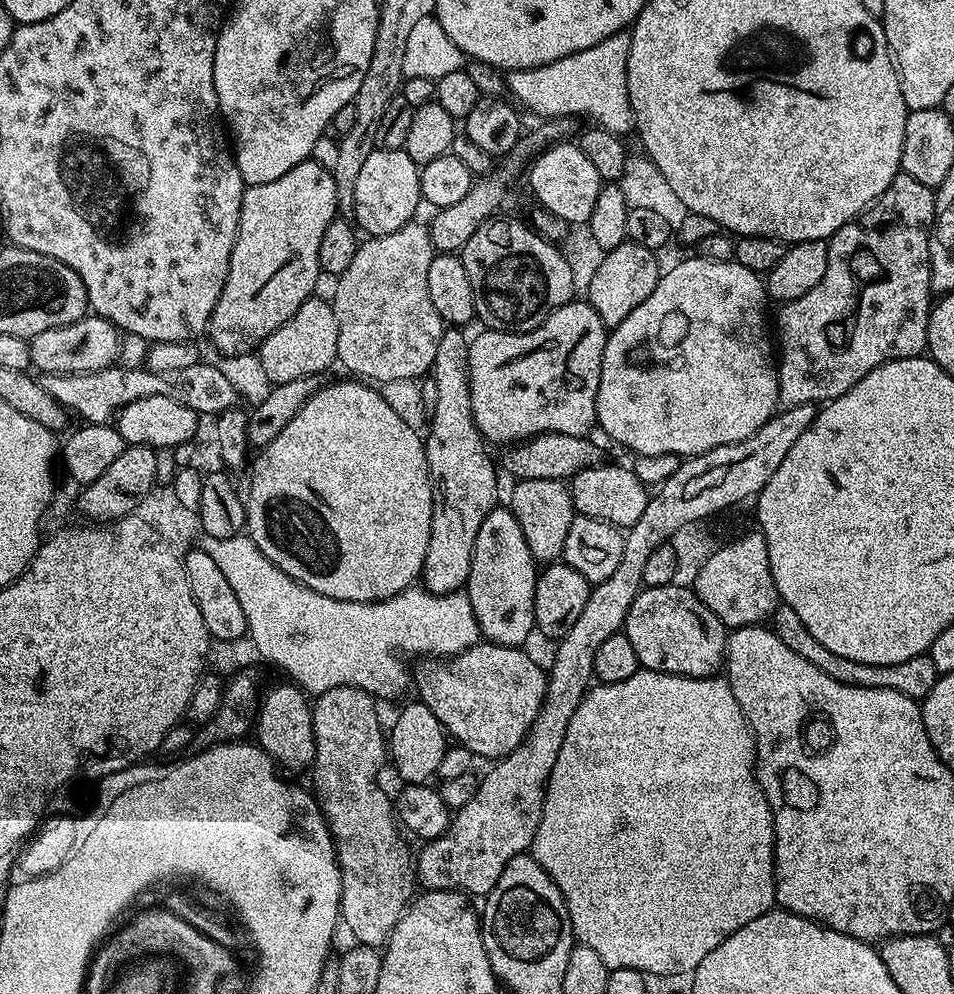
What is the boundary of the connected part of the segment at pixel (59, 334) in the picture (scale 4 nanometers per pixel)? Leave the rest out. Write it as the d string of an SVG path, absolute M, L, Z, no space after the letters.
M89 314L78 322L70 322L66 326L54 326L50 330L42 330L42 334L31 337L28 349L32 359L31 367L37 373L57 372L97 372L103 368L113 367L117 363L116 355L120 352L121 333L116 325L102 317Z

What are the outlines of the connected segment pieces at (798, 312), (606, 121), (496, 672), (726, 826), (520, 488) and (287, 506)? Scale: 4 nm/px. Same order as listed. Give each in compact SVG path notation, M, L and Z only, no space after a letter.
M903 170L890 182L890 186L884 191L879 200L863 213L864 224L853 222L842 226L830 237L828 250L828 261L826 262L826 275L822 282L810 290L810 294L802 294L802 298L789 300L779 305L780 313L774 316L774 328L780 331L778 336L778 371L780 374L780 404L784 408L793 408L799 404L810 404L813 402L827 402L846 394L850 386L854 386L870 370L887 360L905 360L911 356L921 355L928 346L928 314L934 303L934 293L930 286L930 238L932 236L932 221L936 218L936 193L933 189L926 187L918 178L910 178Z
M627 28L598 42L598 46L594 46L590 50L578 50L578 54L558 58L558 62L550 62L546 66L537 68L518 68L509 71L507 76L508 88L513 92L511 95L521 105L524 103L530 111L537 112L540 118L589 116L592 119L589 121L595 122L613 135L626 136L628 132L633 133L636 129L636 119L633 107L630 106L629 87L626 85L626 64L629 62L631 37L632 31Z
M481 642L462 650L456 656L447 658L424 658L416 668L416 688L420 691L419 703L426 705L438 718L438 722L449 737L452 736L459 747L472 752L473 757L480 756L487 762L495 762L510 754L524 741L534 718L538 718L544 705L544 695L548 689L545 669L539 668L524 653L523 647L511 648L491 642Z
M641 670L630 674L626 682L597 683L589 687L578 710L574 710L574 718L566 729L566 738L562 738L562 750L558 750L558 758L548 775L542 822L538 822L530 854L558 886L566 902L573 937L579 943L590 946L590 950L594 950L594 954L598 954L610 970L629 968L649 977L687 977L695 972L702 958L706 958L714 946L726 942L734 930L742 930L746 922L754 922L754 918L762 918L762 914L777 907L776 835L768 799L756 779L755 754L756 738L752 734L752 725L742 714L738 698L734 698L734 690L730 690L727 679L671 676L668 672Z
M550 478L516 480L513 485L510 510L514 518L518 518L522 534L526 534L526 544L530 546L530 554L537 562L559 561L564 554L564 543L566 534L570 530L570 522L578 515L572 504L571 487L565 481Z
M344 378L337 384L321 387L315 392L286 422L282 434L274 438L265 448L259 449L260 456L251 465L252 489L246 492L246 532L252 537L253 542L290 578L299 584L305 584L310 590L318 590L318 594L326 594L326 598L345 600L346 602L362 602L373 604L379 600L388 600L392 596L413 587L421 579L424 563L426 562L426 546L430 546L430 522L432 521L432 475L428 472L428 459L424 453L424 440L396 413L396 408L380 392L375 392L373 385L361 382L356 378Z

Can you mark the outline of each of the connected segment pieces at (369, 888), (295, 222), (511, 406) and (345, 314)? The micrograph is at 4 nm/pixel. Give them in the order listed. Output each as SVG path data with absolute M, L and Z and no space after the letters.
M338 686L334 690L326 690L315 697L312 709L312 725L314 726L314 738L316 739L316 756L312 760L310 775L312 775L311 787L320 804L320 811L324 814L324 820L332 831L332 841L336 847L336 861L340 863L340 877L342 878L342 894L340 895L340 919L343 927L348 927L348 932L353 936L356 944L365 944L374 949L388 943L388 935L394 930L394 926L400 921L400 917L408 911L408 905L412 903L418 892L418 881L416 879L416 862L414 852L408 849L406 841L400 837L401 825L394 811L394 800L390 795L384 793L384 788L376 779L380 776L380 767L386 764L386 732L380 729L380 716L376 713L377 701L369 692L363 692L360 688L350 686Z
M309 158L296 164L294 170L290 170L286 174L282 174L282 178L274 178L274 182L262 182L261 184L249 184L244 189L244 197L242 198L242 206L240 207L240 217L238 218L238 234L234 242L234 250L230 254L230 270L226 274L226 286L222 286L222 294L218 298L218 302L212 311L212 318L208 321L207 335L212 336L212 344L224 356L244 356L248 351L259 349L260 344L270 334L274 334L274 330L278 330L278 326L282 326L293 314L298 310L298 306L302 306L302 302L306 302L315 292L316 279L321 279L320 263L318 262L318 245L322 243L322 234L326 230L326 226L330 226L330 222L337 219L338 209L336 207L336 186L334 178L329 169L323 168L316 163L314 159Z
M587 299L569 300L560 308L555 308L546 322L529 332L484 330L481 333L481 336L473 335L468 345L470 394L476 428L489 445L511 446L543 432L587 436L592 431L597 423L599 372L609 329L605 328L602 318L591 308Z
M413 222L394 230L394 234L382 234L381 236L368 236L360 245L360 249L354 254L354 262L350 262L349 268L335 281L336 297L331 297L330 303L336 311L336 321L338 322L338 350L336 359L339 367L344 367L345 373L351 374L356 378L363 378L368 382L381 380L384 384L392 384L395 380L412 380L423 377L431 373L434 354L438 354L438 342L442 338L446 327L444 319L434 310L434 302L430 302L430 289L426 287L426 274L430 270L430 262L434 255L434 249L430 242L430 234L427 227L422 223Z

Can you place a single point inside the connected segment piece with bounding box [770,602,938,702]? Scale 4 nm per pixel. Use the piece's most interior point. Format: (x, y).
(915, 677)

